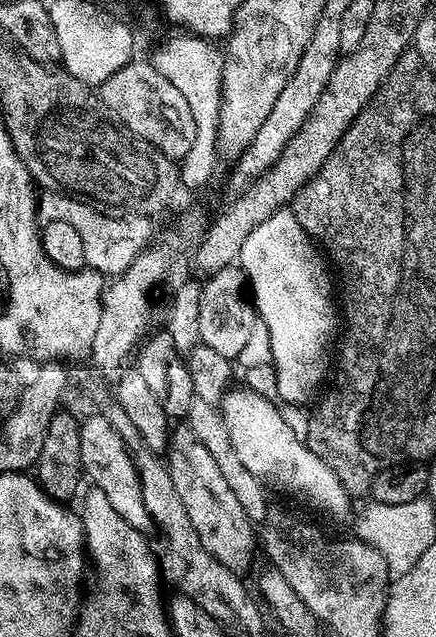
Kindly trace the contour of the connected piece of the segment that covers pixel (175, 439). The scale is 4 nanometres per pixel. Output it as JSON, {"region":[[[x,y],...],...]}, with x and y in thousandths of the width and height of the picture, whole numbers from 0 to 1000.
{"region":[[[411,667],[394,673],[378,719],[388,747],[397,747],[397,760],[406,766],[406,779],[415,779],[415,791],[424,791],[424,804],[433,804],[433,816],[466,859],[516,892],[550,904],[564,903],[564,895],[585,882],[589,826],[576,821],[580,813],[560,783],[525,760],[525,754],[516,754],[507,733],[470,705],[470,697],[443,684],[436,667]]]}

